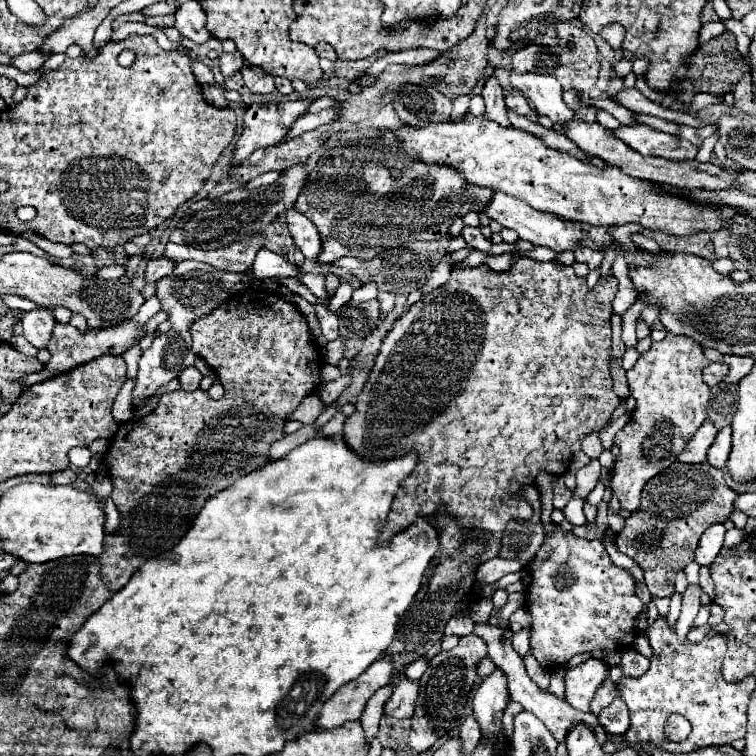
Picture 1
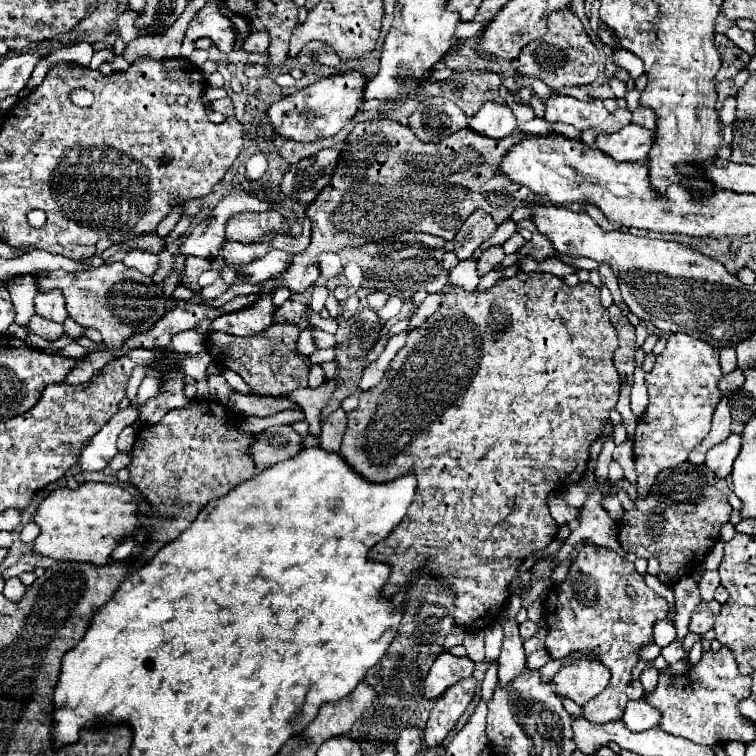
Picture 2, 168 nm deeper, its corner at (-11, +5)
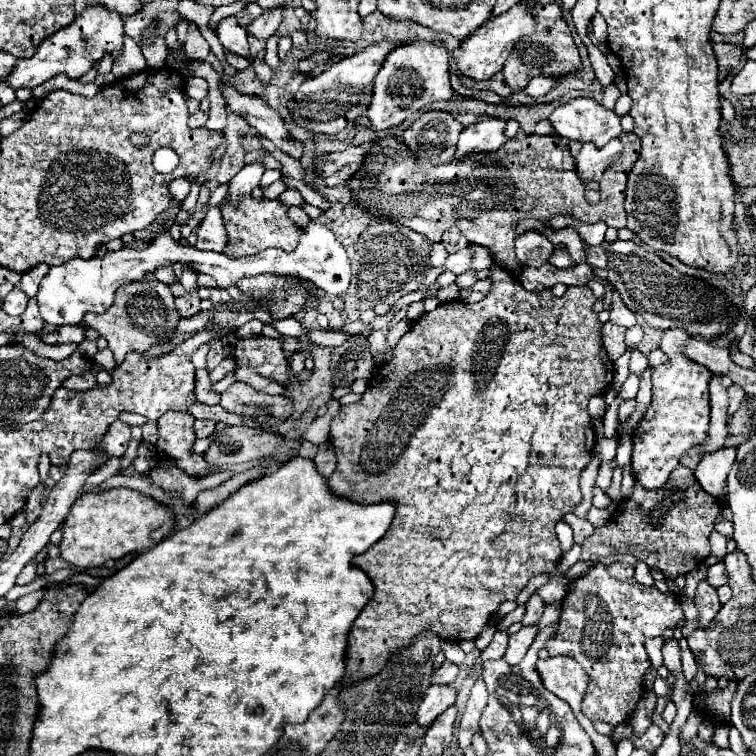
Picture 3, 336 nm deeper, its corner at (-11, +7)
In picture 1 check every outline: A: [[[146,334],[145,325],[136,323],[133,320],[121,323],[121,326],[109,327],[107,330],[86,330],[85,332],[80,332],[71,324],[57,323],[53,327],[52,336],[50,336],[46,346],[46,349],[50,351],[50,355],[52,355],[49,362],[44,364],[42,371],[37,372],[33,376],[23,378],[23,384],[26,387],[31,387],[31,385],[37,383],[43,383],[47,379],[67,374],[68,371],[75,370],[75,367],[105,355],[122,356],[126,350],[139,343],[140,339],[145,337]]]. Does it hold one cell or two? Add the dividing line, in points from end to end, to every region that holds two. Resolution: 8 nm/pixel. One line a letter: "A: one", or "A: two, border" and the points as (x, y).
A: one

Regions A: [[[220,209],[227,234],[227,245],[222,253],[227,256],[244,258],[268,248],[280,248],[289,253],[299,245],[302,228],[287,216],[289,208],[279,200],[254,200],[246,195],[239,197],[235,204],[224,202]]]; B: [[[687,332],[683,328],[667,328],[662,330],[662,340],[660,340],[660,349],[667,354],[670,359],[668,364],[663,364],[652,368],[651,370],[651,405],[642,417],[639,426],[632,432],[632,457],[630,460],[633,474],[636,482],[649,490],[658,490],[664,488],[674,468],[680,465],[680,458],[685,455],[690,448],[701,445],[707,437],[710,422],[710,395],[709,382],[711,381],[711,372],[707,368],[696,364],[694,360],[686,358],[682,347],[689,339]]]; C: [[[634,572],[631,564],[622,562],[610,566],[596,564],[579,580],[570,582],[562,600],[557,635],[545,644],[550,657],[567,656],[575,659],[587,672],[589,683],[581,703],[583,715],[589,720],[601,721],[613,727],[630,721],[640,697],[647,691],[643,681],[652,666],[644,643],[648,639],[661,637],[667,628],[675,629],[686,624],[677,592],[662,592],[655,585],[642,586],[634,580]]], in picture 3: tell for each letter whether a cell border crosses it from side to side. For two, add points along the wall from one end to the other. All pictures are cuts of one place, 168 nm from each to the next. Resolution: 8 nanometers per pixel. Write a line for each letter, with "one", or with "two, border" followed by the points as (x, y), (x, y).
A: one
B: one
C: one

